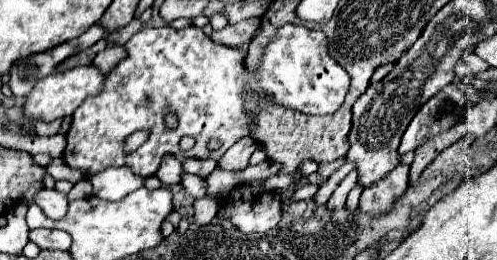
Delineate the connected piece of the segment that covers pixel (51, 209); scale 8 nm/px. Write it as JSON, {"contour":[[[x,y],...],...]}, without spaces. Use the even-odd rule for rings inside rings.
{"contour":[[[41,190],[39,194],[35,194],[35,204],[43,208],[43,212],[51,218],[51,220],[59,220],[63,218],[63,214],[67,214],[69,208],[69,200],[67,194],[59,192],[59,190]]]}

